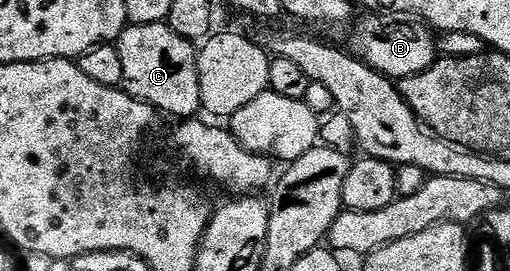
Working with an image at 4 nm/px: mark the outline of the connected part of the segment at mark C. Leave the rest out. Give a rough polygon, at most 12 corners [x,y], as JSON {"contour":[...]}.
{"contour":[[165,22],[116,38],[121,86],[162,115],[202,109],[199,50]]}

